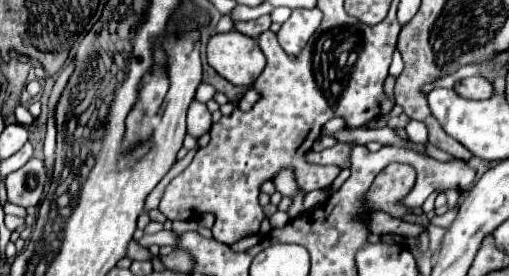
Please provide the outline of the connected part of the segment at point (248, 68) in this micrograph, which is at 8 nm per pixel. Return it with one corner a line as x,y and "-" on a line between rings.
235,29
217,33
207,43
209,65
237,87
249,87
267,65
257,39

